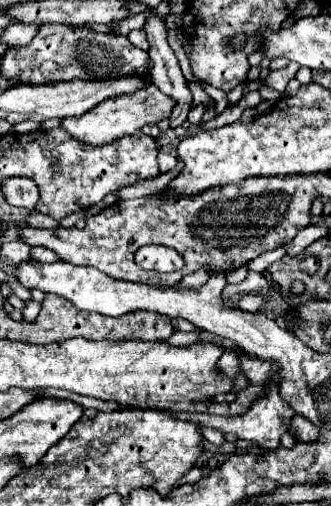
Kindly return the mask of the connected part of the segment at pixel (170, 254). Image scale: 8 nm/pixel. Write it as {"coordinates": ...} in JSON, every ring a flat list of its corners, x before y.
{"coordinates":[[144,245,144,247,140,247,134,261,142,269,152,269,152,271,160,271,160,273,178,271,184,266,181,255,175,249,164,245]]}

